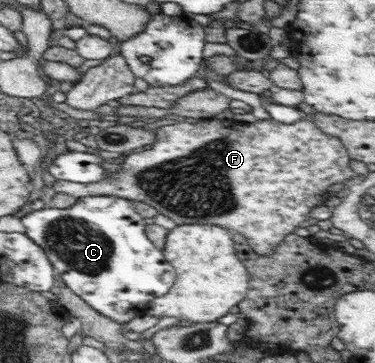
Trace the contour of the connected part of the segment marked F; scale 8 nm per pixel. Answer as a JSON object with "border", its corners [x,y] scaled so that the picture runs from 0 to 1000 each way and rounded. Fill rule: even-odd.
{"border":[[[829,317],[787,339],[747,339],[736,331],[685,331],[669,342],[576,325],[501,339],[475,331],[469,344],[437,344],[424,355],[459,355],[437,366],[453,383],[416,383],[416,405],[373,410],[373,421],[349,419],[317,449],[315,477],[293,474],[283,504],[208,504],[149,496],[141,518],[155,532],[181,534],[203,548],[256,537],[309,537],[347,554],[379,554],[421,579],[421,587],[453,598],[469,623],[491,614],[581,617],[619,642],[653,653],[664,680],[688,702],[720,708],[720,691],[800,614],[827,603],[827,576],[859,565],[859,532],[891,504],[901,482],[869,482],[869,449],[907,444],[907,504],[925,504],[949,488],[933,463],[936,433],[912,386],[864,366],[832,331]]]}

